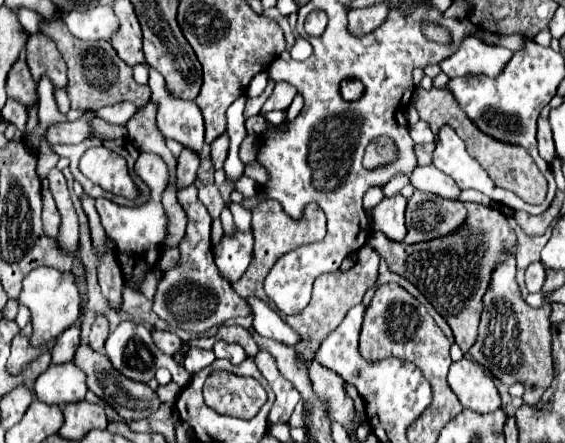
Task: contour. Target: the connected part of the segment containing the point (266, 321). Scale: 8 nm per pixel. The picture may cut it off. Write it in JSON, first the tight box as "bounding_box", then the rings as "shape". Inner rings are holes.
{"bounding_box":[247,298,299,346],"shape":[[[247,298],[247,304],[251,304],[251,314],[253,314],[253,328],[257,330],[257,334],[265,336],[265,338],[273,338],[279,340],[287,346],[295,346],[299,342],[297,332],[287,326],[277,312],[273,312],[265,302],[261,302],[259,298]]]}

